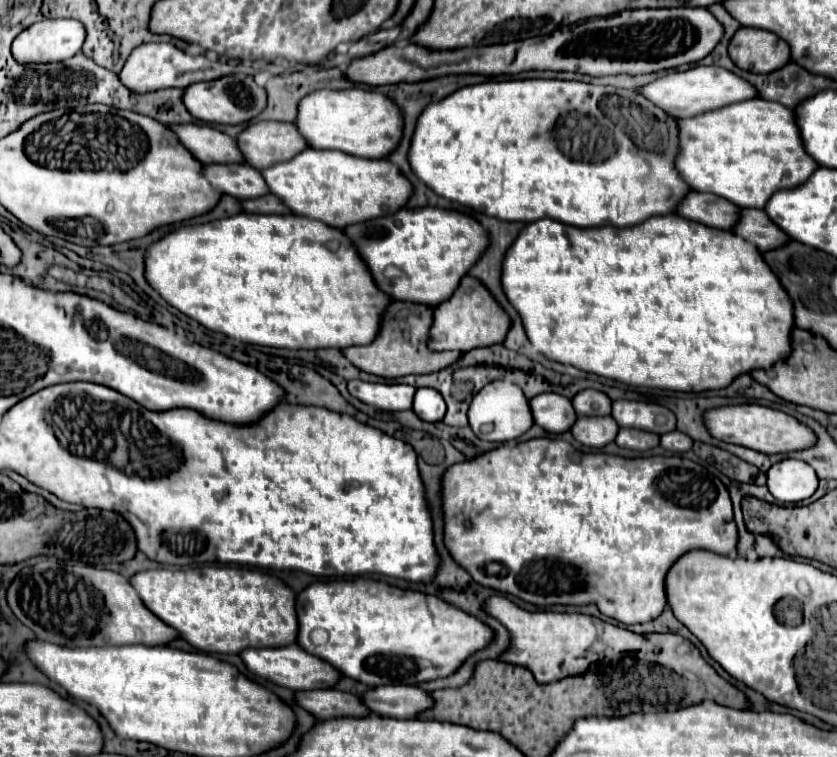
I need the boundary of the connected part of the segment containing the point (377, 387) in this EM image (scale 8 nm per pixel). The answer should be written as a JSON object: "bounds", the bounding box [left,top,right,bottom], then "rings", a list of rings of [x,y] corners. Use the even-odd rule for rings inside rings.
{"bounds":[348,380,416,412],"rings":[[[350,380],[348,392],[364,404],[376,406],[380,410],[398,412],[412,408],[416,388],[406,384],[372,384],[362,380]]]}

